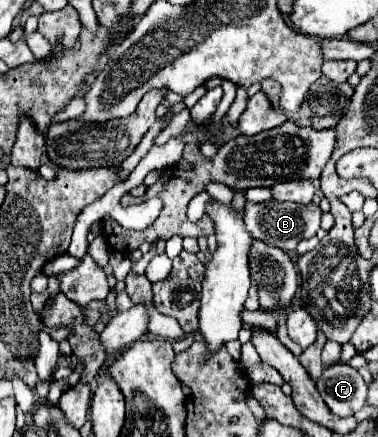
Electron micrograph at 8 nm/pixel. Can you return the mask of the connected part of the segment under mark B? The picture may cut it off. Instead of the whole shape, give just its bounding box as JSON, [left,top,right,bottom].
[244,200,322,252]

